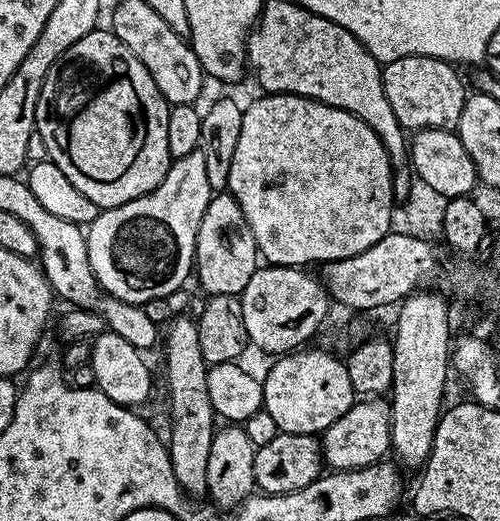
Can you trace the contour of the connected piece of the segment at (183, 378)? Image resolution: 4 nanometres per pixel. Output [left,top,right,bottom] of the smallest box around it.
[164,317,216,495]

